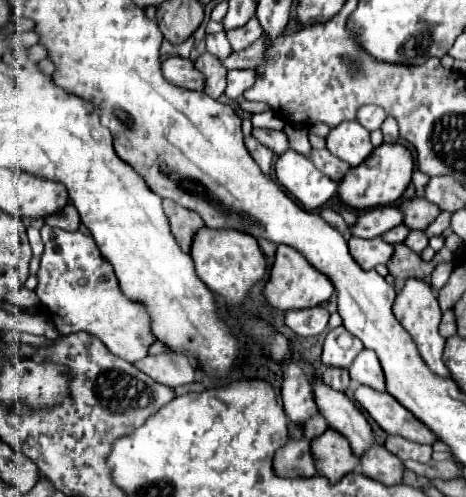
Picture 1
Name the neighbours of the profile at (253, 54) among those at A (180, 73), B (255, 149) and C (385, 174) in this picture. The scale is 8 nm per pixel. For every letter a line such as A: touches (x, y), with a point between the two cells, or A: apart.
A: apart
B: apart
C: apart

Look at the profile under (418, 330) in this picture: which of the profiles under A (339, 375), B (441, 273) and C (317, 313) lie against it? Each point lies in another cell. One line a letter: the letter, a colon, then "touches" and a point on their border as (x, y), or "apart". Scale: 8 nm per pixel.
A: apart
B: touches (431, 286)
C: apart

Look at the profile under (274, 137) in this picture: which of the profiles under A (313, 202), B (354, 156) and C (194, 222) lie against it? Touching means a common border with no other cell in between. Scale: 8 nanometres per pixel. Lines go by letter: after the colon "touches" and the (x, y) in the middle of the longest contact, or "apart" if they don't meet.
A: touches (284, 152)
B: apart
C: apart

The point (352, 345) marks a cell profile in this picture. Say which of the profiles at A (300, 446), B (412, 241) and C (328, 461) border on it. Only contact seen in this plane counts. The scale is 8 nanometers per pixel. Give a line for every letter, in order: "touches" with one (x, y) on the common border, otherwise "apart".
A: apart
B: apart
C: apart

